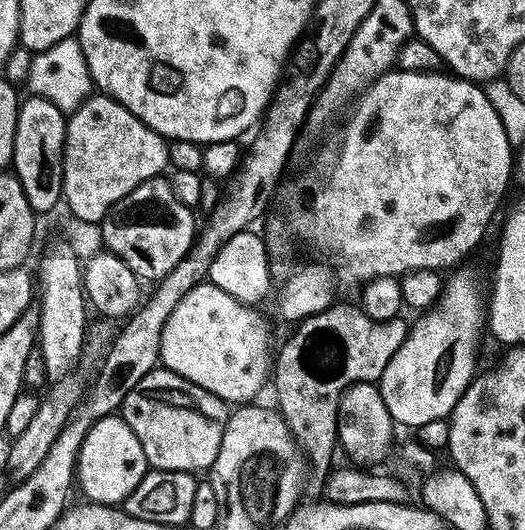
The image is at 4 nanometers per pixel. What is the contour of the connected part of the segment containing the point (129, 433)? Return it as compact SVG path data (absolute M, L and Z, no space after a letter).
M121 416L102 418L98 432L85 437L78 457L78 486L95 505L109 507L126 503L150 472L149 455L129 421Z

